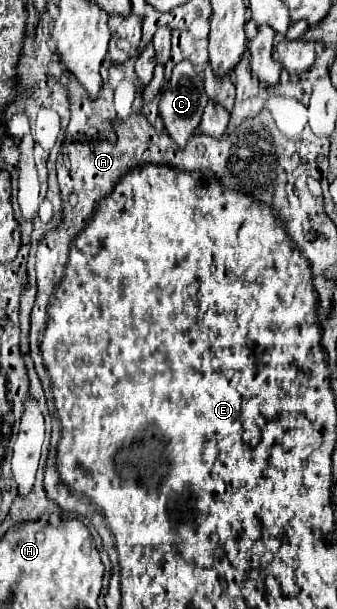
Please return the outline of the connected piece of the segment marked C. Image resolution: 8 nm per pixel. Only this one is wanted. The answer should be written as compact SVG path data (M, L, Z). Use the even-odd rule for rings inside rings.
M185 59L185 61L177 63L173 67L171 79L167 81L167 87L161 93L159 111L161 111L161 117L163 117L167 133L171 135L171 139L179 147L183 147L187 143L187 139L195 133L195 129L197 129L197 125L201 121L205 105L207 105L207 93L205 93L205 87L203 87L203 77L193 69L191 61Z

